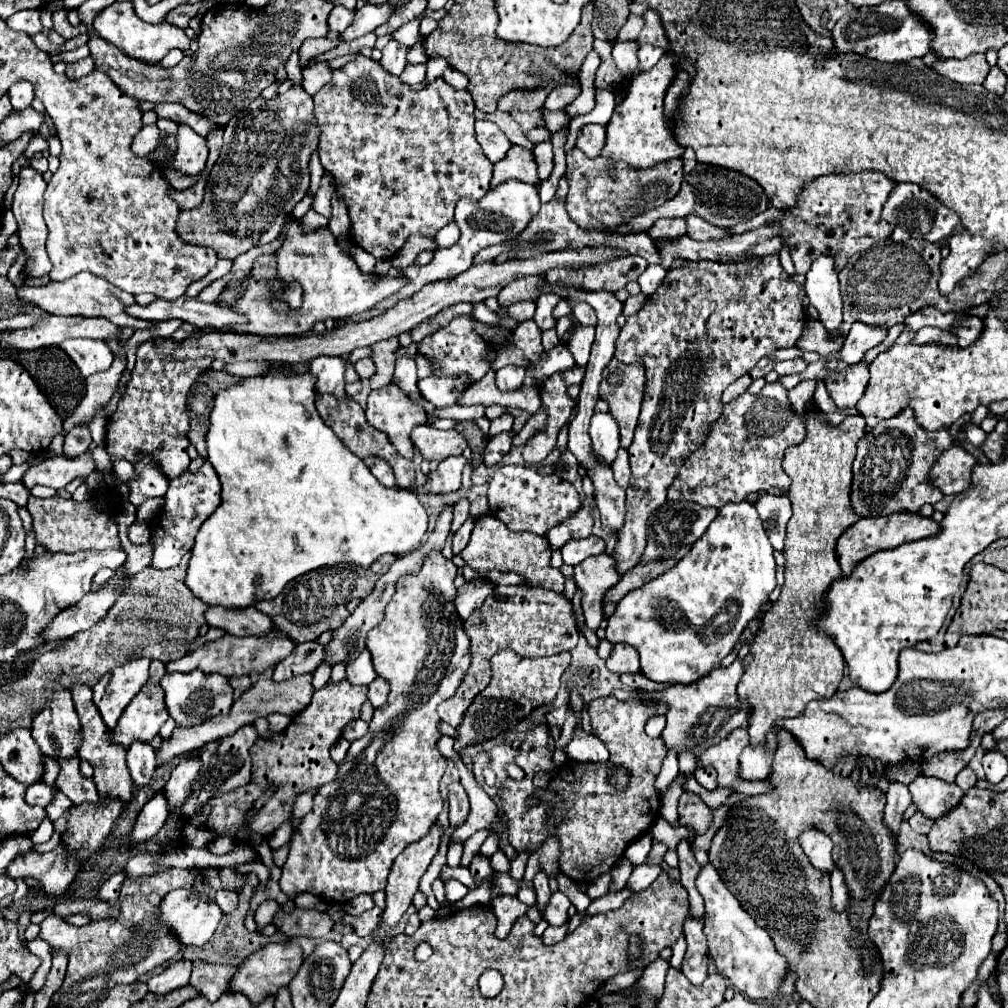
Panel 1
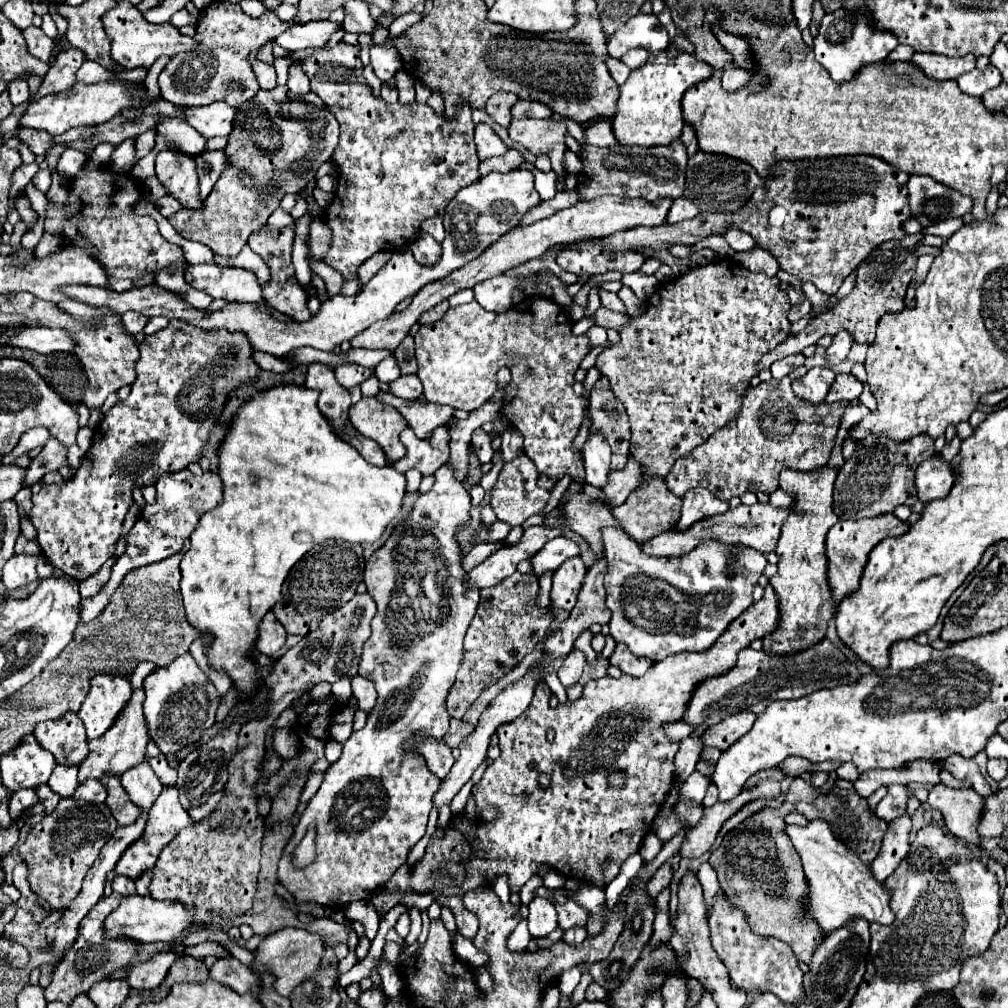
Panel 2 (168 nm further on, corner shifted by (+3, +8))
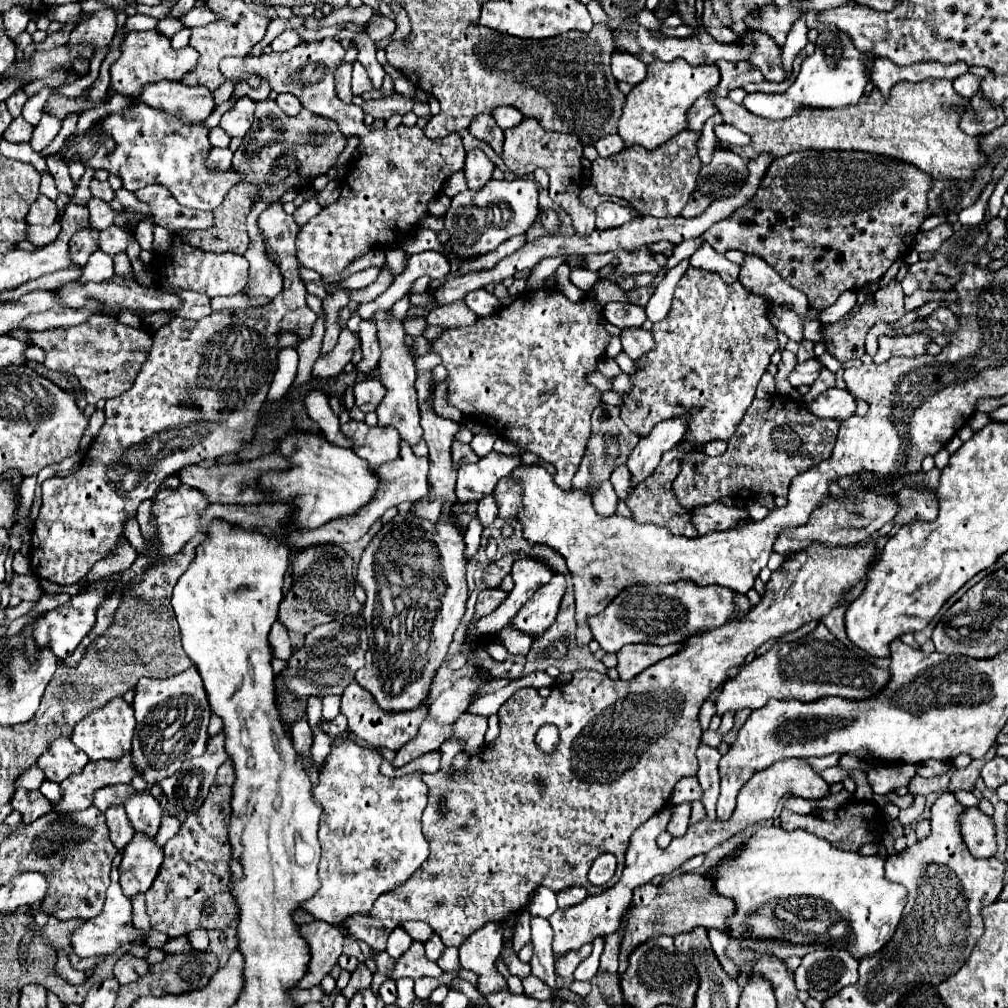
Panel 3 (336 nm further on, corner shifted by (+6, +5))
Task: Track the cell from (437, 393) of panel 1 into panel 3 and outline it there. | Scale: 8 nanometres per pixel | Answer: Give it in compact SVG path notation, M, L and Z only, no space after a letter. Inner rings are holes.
M377 379L361 381L361 383L355 383L353 395L355 395L355 405L357 405L363 413L369 413L369 411L375 411L375 409L377 409L379 401L381 401L383 395L385 395L385 387L383 387Z

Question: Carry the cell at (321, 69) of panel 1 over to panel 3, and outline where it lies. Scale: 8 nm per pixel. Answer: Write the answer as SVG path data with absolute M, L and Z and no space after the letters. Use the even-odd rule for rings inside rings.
M281 93L281 95L277 95L275 103L277 103L277 105L281 107L281 111L283 111L285 115L289 115L289 117L295 117L295 115L301 111L299 99L293 97L291 93Z

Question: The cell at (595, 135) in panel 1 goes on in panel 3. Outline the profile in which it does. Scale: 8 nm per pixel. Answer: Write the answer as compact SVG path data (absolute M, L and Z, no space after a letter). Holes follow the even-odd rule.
M607 135L595 143L595 149L599 151L601 157L611 157L613 153L619 153L621 149L625 149L625 143L621 141L619 135Z

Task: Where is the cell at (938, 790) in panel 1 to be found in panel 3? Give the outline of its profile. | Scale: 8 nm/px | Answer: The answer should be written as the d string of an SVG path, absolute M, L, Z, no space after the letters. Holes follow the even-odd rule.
M969 807L961 815L961 833L973 857L989 859L997 853L993 819L981 813L977 807Z

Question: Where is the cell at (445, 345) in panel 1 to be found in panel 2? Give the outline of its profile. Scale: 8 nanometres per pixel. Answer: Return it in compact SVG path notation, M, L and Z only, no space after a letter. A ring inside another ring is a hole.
M540 296L526 298L504 314L488 312L478 302L450 308L442 320L420 326L418 334L414 336L418 378L424 386L424 398L428 402L450 404L454 408L472 412L492 398L492 394L498 390L496 372L498 368L508 366L512 370L512 380L506 386L502 412L510 418L512 426L522 432L526 456L536 464L542 474L550 478L562 478L564 474L570 474L576 482L584 480L582 458L572 450L572 440L584 420L584 400L574 394L572 384L574 372L578 370L580 360L588 354L590 346L586 336L572 336L572 324L574 322L566 314L562 314L560 306Z

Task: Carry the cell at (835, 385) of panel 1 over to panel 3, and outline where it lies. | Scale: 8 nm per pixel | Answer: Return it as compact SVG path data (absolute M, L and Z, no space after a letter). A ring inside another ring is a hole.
M833 387L829 391L823 391L817 399L807 403L809 413L817 417L827 417L827 419L839 419L845 421L851 415L855 415L855 399L847 393L847 389Z

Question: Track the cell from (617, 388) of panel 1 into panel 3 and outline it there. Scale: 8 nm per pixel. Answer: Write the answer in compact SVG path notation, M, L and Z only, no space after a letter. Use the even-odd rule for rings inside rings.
M601 403L591 415L591 423L593 423L593 431L589 437L589 445L587 445L585 457L579 465L579 473L573 477L573 489L585 489L585 493L589 493L589 495L593 495L591 483L609 479L609 473L613 473L613 469L617 465L623 465L627 461L629 453L633 451L633 447L639 441L637 435L631 435L629 429L625 429L625 423L619 419L619 407Z

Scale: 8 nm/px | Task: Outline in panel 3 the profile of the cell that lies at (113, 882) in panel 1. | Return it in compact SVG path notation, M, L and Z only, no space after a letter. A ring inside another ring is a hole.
M137 833L133 841L125 847L123 861L119 865L121 887L127 897L135 897L137 893L145 893L163 861L163 851L155 845L151 837L143 837Z

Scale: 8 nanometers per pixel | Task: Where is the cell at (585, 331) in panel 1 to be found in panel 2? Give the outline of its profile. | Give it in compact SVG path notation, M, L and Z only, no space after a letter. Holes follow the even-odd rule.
M592 326L592 328L586 332L586 336L588 336L588 340L592 342L592 348L594 348L594 346L602 346L602 344L606 342L606 330L600 328L600 326Z

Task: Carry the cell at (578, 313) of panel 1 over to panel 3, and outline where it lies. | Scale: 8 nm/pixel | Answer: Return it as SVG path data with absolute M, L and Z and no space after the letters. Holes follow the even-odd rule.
M625 327L625 329L623 329L623 335L621 335L621 343L623 343L625 353L627 353L633 361L637 361L637 359L641 359L645 353L653 351L653 345L655 345L651 333L645 331L645 329L641 329L641 327Z

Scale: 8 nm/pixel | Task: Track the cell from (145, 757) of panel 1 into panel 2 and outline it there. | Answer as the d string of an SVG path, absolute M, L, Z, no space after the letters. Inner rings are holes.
M146 760L122 774L122 786L128 792L130 800L140 810L146 810L146 812L152 808L152 804L162 792L162 782L158 780L158 776L154 774L154 770Z

